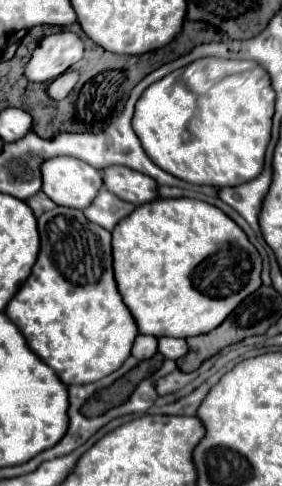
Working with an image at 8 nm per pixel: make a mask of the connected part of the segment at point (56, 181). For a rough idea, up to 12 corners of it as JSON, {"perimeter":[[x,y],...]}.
{"perimeter":[[81,159],[41,165],[41,191],[57,205],[85,209],[101,171]]}

